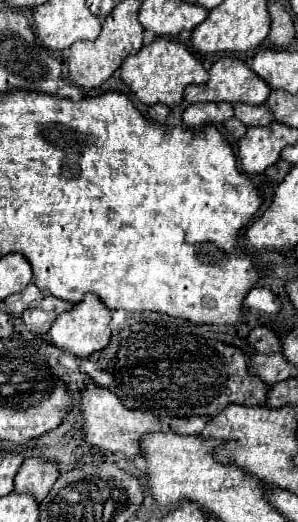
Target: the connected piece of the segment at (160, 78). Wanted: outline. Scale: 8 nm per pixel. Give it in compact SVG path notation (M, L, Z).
M158 37L150 45L142 45L142 49L136 55L130 55L124 59L120 67L122 81L130 87L130 91L146 105L168 105L174 107L182 103L186 85L202 85L208 81L208 71L204 69L202 61L198 61L182 43L176 43L172 39Z

